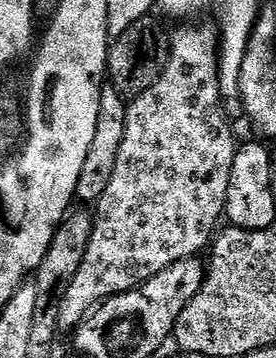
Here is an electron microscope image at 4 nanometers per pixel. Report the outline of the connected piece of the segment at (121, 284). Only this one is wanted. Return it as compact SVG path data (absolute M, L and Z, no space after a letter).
M199 19L194 23L180 25L183 26L171 33L171 58L165 71L153 83L153 87L149 87L128 104L125 139L121 139L121 152L117 154L117 168L113 171L113 179L109 182L109 187L105 187L105 195L101 195L101 199L94 202L95 222L93 223L93 235L89 239L89 249L85 251L85 259L81 262L81 269L77 271L77 275L73 275L73 283L69 283L69 287L59 304L60 330L73 331L87 317L87 314L102 301L107 301L119 293L128 293L131 289L139 288L140 285L153 279L161 271L165 271L165 267L169 267L181 259L202 254L202 249L204 248L204 252L212 244L213 234L216 232L215 224L218 223L219 217L221 221L224 216L227 208L229 175L233 171L237 140L235 141L235 133L231 130L226 115L223 114L223 97L219 94L219 88L221 88L219 80L219 27L211 19Z

